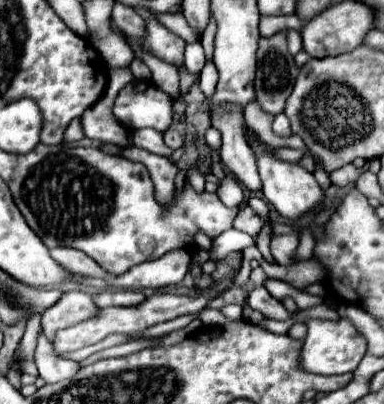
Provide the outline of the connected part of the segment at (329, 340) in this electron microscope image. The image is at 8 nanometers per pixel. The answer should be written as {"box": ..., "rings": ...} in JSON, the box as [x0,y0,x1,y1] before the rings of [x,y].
{"box":[299,319,367,375],"rings":[[[309,319],[307,321],[307,337],[299,353],[299,369],[307,373],[317,375],[339,375],[355,371],[359,361],[363,359],[367,349],[365,337],[361,337],[351,321],[339,319],[339,321],[321,321],[321,319]]]}

